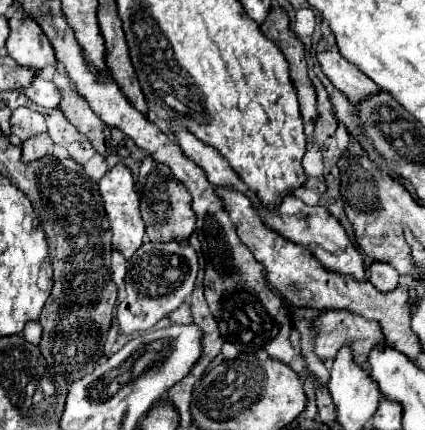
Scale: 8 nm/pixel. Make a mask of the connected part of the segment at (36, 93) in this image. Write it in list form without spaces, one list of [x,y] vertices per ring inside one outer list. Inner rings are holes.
[[[36,74],[36,78],[32,78],[32,86],[28,86],[28,90],[24,90],[24,94],[32,102],[36,102],[44,108],[56,108],[60,102],[60,90],[52,82],[44,80],[40,74]]]

